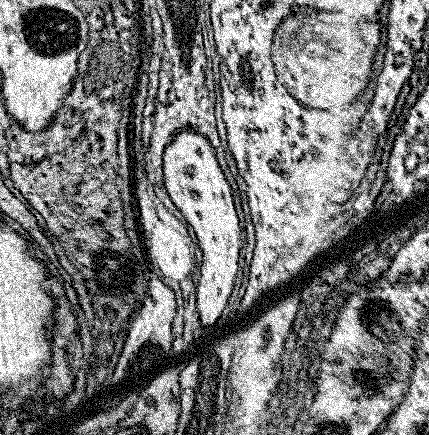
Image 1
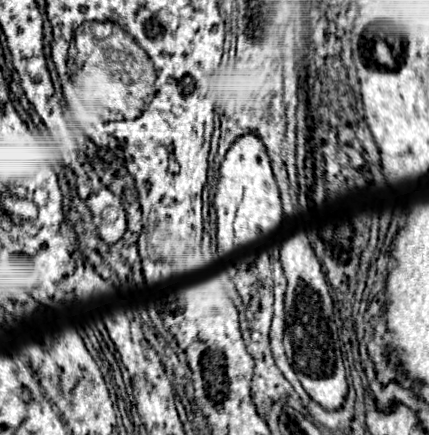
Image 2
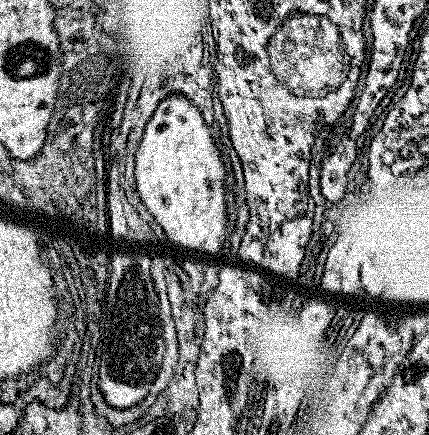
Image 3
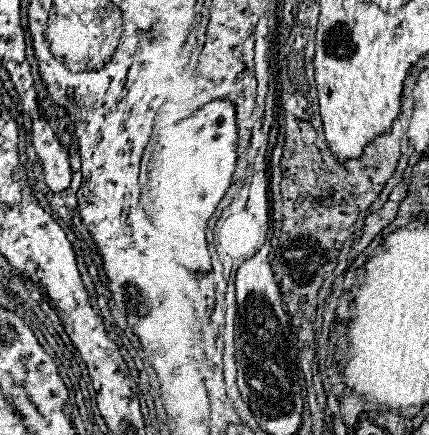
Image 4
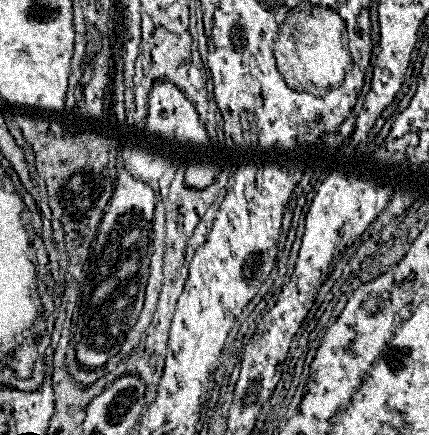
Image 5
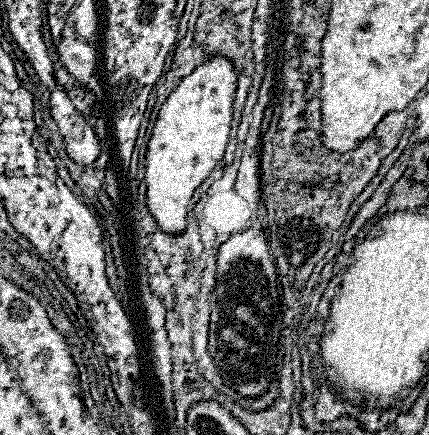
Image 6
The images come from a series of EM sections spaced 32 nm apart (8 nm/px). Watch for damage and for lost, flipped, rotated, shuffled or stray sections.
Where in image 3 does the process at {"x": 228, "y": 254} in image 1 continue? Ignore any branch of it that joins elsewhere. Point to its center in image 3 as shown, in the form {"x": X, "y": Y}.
{"x": 176, "y": 173}

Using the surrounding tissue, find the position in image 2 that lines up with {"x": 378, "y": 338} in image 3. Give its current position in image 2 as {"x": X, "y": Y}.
{"x": 63, "y": 358}

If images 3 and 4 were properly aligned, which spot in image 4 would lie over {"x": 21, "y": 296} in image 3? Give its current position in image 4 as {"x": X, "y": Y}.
{"x": 388, "y": 316}

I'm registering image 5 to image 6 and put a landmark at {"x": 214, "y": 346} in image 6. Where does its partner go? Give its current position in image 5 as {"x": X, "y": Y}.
{"x": 138, "y": 301}

